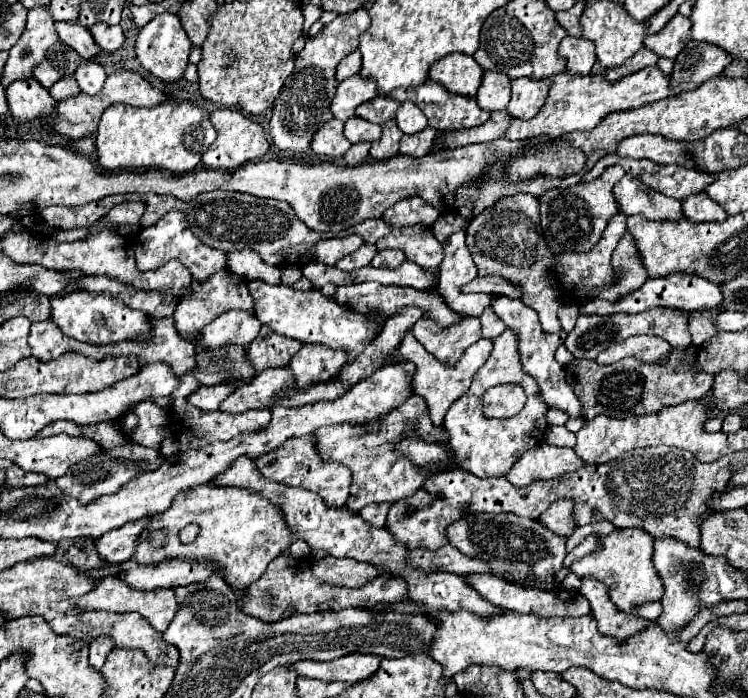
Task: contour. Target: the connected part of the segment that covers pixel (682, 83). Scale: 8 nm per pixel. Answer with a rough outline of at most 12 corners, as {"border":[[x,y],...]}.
{"border":[[690,41],[674,61],[674,95],[722,75],[718,45]]}

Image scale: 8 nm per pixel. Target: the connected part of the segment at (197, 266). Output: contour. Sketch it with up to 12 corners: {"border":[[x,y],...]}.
{"border":[[168,211],[134,237],[140,271],[178,259],[200,279],[226,267],[186,215]]}

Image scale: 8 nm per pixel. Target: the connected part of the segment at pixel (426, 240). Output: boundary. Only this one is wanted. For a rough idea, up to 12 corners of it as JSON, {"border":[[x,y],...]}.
{"border":[[392,225],[378,249],[440,275],[442,245],[426,225]]}

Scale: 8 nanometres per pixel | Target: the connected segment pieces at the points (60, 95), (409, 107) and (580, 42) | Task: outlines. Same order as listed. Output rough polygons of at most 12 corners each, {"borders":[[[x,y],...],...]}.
{"borders":[[[62,77],[48,91],[56,101],[78,95],[74,77]],[[404,101],[394,119],[406,135],[428,125],[414,101]],[[564,37],[560,55],[568,71],[588,75],[596,61],[594,43]]]}

